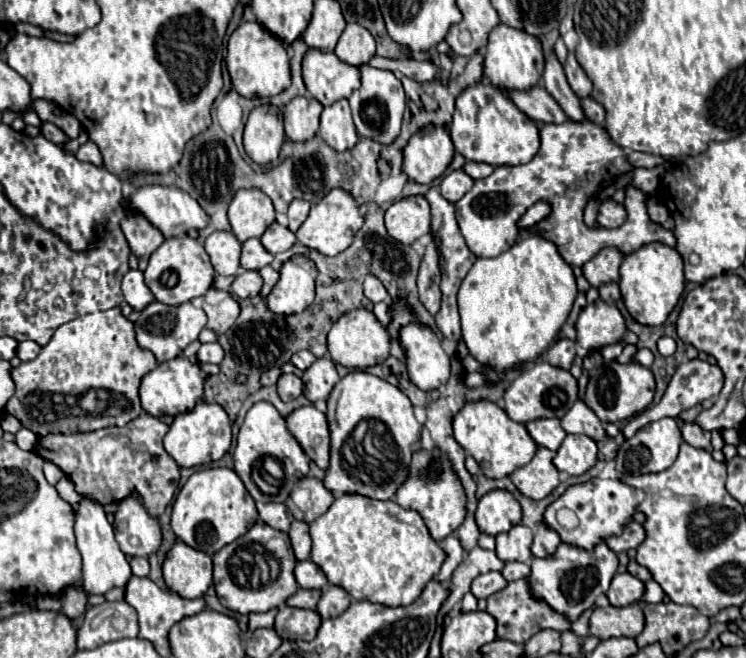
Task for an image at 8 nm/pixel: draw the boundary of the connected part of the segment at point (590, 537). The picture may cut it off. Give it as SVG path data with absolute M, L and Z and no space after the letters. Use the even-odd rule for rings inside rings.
M591 478L587 482L581 484L573 484L569 486L555 502L551 502L551 506L547 506L545 514L543 514L543 524L551 530L555 530L561 538L561 542L567 542L569 546L579 546L583 550L593 550L599 542L611 538L611 536L619 536L623 532L623 528L633 522L633 514L637 512L639 502L643 500L643 494L633 488L627 486L623 480L613 478L613 480L601 480L601 478ZM559 508L571 508L577 518L579 518L579 526L571 532L563 530L555 518L555 512Z

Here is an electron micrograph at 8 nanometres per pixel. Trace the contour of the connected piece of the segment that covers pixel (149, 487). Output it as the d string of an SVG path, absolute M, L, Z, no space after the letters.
M141 414L127 426L109 426L95 432L79 434L47 434L37 440L35 452L59 466L65 476L75 484L81 498L95 500L99 504L121 502L127 496L137 496L145 510L159 518L179 486L179 466L163 448L163 436L169 426L159 418Z

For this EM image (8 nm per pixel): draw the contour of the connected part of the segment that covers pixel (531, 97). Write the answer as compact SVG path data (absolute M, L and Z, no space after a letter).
M533 86L527 92L509 92L509 98L537 124L563 124L567 120L561 106L541 86Z

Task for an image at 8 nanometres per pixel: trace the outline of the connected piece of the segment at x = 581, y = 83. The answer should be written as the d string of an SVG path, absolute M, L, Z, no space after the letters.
M569 52L567 54L567 60L565 60L565 74L567 74L567 82L571 86L571 90L579 96L579 98L587 98L591 94L591 82L587 78L587 74L583 72L583 68L579 66L577 58L575 58L575 52Z

